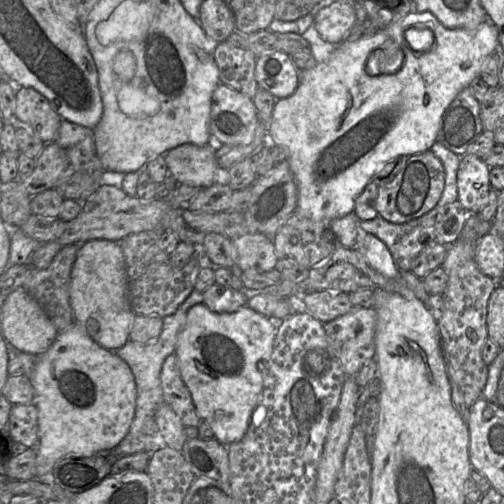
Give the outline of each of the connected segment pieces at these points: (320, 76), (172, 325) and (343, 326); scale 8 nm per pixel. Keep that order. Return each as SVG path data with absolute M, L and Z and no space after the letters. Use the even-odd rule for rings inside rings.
M412 10L403 17L396 18L393 23L374 34L363 36L355 40L342 41L340 44L336 45L335 50L326 61L317 63L314 67L299 72L298 87L291 96L276 101L269 125L269 143L284 147L284 151L286 150L286 160L289 162L291 172L296 182L298 190L296 212L315 221L327 223L333 219L351 214L354 210L355 199L362 193L364 188L371 181L373 175L382 165L398 156L411 156L430 150L432 145L437 141L439 124L443 113L464 88L470 87L472 81L480 77L479 73L482 63L490 53L496 51L499 43L498 29L489 20L483 22L474 30L463 28L450 29L445 27L431 12L418 12ZM413 27L426 28L432 31L433 42L428 50L416 52L405 42L405 31ZM385 48L401 48L403 50L404 61L401 68L392 74L368 74L366 65L370 54L376 49Z
M193 290L173 314L163 317L162 331L156 340L143 344L129 340L115 352L132 370L137 388L137 399L135 416L128 434L117 447L110 453L106 453L111 461L113 458L124 457L138 452L152 453L166 446L160 440L159 429L155 421L155 412L158 406L164 402L160 381L161 369L167 356L175 352L177 338L186 323L188 310L196 304L203 303L203 293Z
M353 307L350 312L324 323L327 342L346 376L355 376L375 354L374 336L377 314L373 308Z

